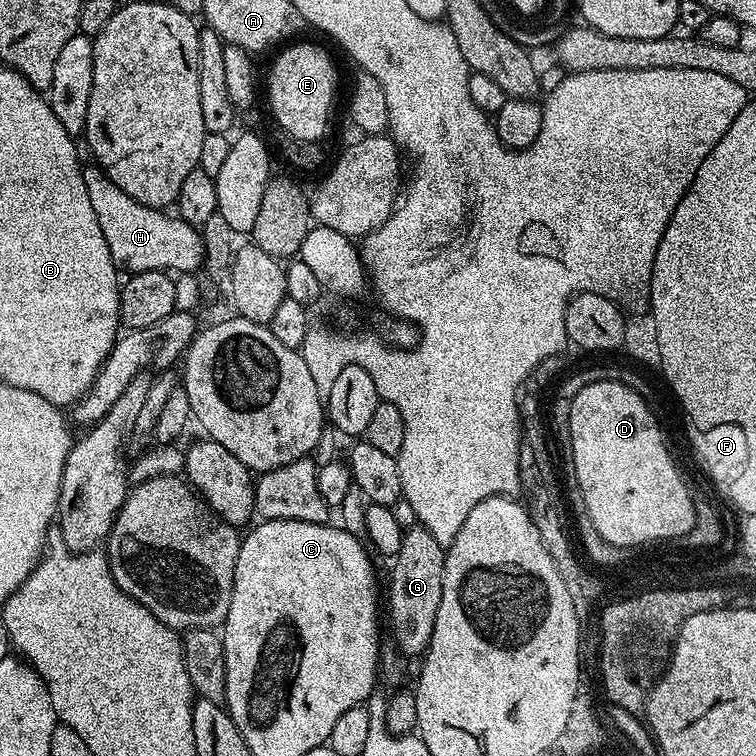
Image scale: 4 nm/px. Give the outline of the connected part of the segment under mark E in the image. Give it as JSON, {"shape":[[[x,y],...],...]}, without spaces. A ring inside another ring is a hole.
{"shape":[[[292,44],[277,54],[268,72],[268,104],[287,135],[296,140],[323,141],[335,100],[336,64],[326,49],[316,44]]]}

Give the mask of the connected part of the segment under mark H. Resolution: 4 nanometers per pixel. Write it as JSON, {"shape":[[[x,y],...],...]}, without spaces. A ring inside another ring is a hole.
{"shape":[[[90,164],[84,168],[83,181],[86,182],[86,190],[90,203],[93,204],[94,214],[98,217],[98,226],[106,237],[106,244],[110,247],[111,257],[119,269],[128,269],[129,273],[155,272],[178,270],[180,272],[199,271],[204,263],[204,242],[201,231],[181,218],[172,219],[157,208],[146,207],[130,198],[125,191],[119,190],[110,182],[110,178],[101,171],[99,165]]]}

